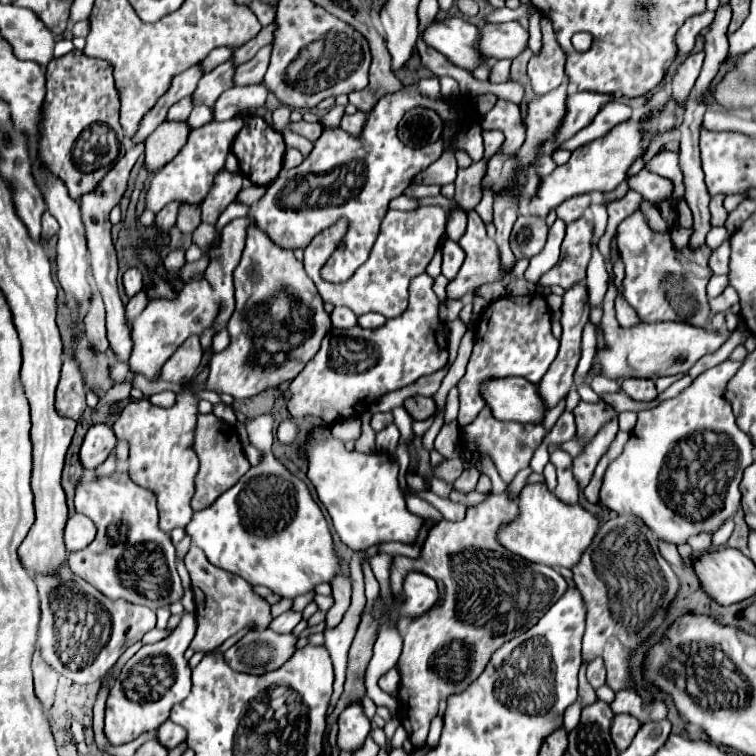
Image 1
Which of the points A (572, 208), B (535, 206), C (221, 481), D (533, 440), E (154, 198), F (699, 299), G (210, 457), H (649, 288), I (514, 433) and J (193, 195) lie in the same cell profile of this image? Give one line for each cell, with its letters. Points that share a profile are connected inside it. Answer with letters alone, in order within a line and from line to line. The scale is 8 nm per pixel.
A
B
C G
D I
E J
F H

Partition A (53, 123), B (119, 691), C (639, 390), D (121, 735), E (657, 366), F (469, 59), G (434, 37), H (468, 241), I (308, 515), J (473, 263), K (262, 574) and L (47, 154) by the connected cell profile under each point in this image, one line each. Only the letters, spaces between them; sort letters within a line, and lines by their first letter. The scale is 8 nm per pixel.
A L
B D
C
E
F G
H J
I K

